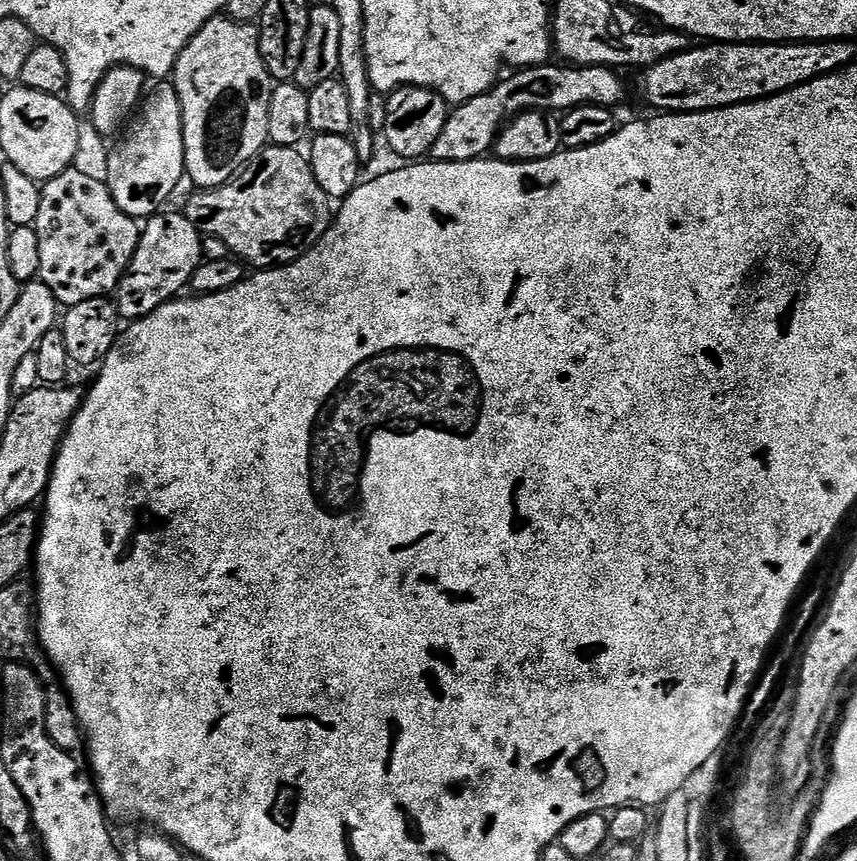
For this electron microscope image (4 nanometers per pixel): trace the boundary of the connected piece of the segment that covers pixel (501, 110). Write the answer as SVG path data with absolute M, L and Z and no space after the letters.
M549 62L538 64L534 68L521 68L511 74L513 76L505 75L493 84L489 92L482 93L478 98L470 98L464 104L457 104L449 111L446 126L442 126L442 134L438 134L438 142L434 142L430 153L433 161L449 164L487 157L495 149L500 129L523 112L563 114L587 104L615 109L616 104L624 100L621 73L611 66L561 66Z

